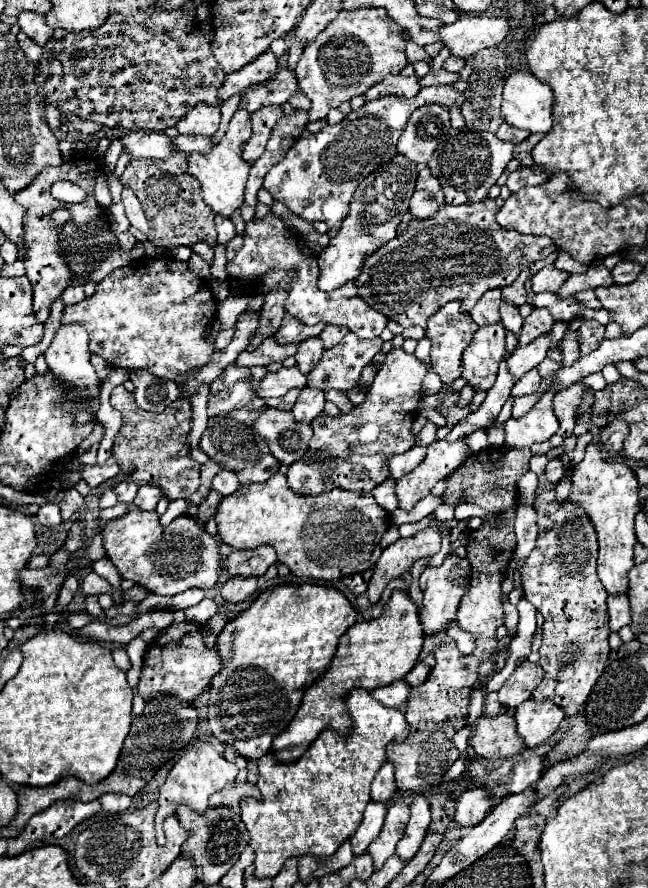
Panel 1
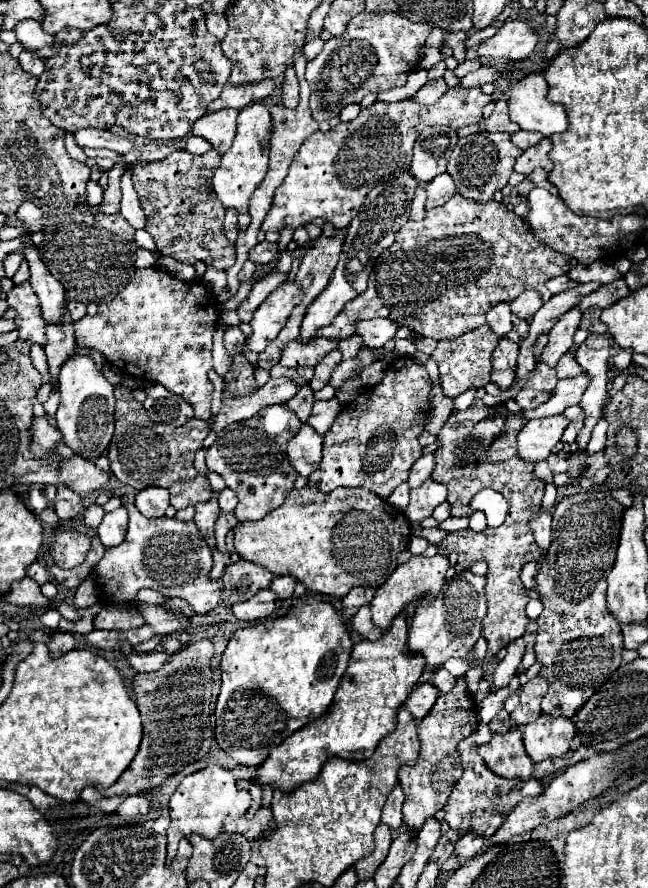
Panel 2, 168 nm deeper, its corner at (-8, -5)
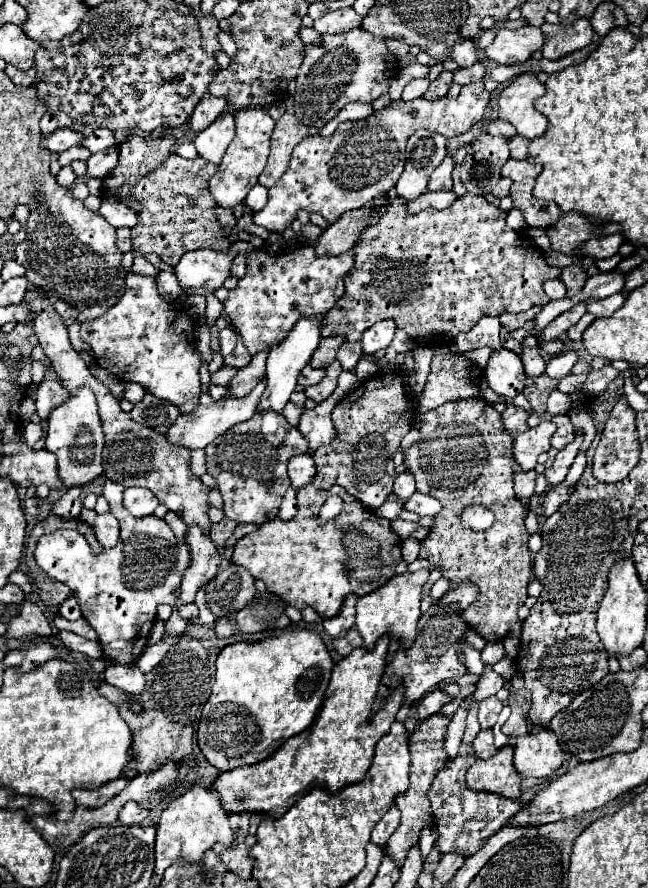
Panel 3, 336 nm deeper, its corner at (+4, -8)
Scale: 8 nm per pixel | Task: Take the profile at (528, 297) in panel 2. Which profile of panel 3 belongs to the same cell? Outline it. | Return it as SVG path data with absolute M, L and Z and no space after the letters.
M532 307L532 309L528 309L528 311L524 311L524 313L504 313L504 315L500 315L500 323L502 323L504 329L516 331L516 329L520 329L526 321L534 319L538 313L540 313L540 307Z

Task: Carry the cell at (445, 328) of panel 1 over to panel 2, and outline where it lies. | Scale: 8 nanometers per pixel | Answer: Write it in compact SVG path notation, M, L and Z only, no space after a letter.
M488 324L466 332L464 336L458 338L446 338L438 342L438 348L434 350L432 358L436 360L438 368L440 368L440 386L444 390L446 396L454 398L458 394L462 394L468 388L480 388L486 386L490 382L490 368L492 368L492 350L498 344L498 336L492 332L492 328Z

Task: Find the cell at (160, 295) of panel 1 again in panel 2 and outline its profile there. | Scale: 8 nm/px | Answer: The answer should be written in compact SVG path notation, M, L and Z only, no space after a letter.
M152 266L136 270L132 282L120 292L120 296L116 296L112 302L100 304L98 314L76 320L74 330L78 346L104 354L104 358L122 374L162 384L170 392L184 396L192 404L196 418L210 420L210 400L214 386L208 378L208 372L212 370L212 334L218 328L218 320L218 304L208 288L204 288L200 282L184 282L166 270Z

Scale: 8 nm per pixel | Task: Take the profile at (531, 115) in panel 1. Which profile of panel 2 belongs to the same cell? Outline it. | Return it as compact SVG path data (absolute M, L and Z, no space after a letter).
M540 72L528 74L516 82L508 98L508 116L522 130L536 130L544 136L564 132L568 128L562 104L548 102L548 84Z

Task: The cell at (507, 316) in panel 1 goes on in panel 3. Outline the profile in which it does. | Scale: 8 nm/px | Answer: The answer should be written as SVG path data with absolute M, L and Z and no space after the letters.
M502 329L502 331L500 331L500 339L502 339L502 347L504 347L504 349L510 349L510 351L514 351L516 355L522 355L522 345L520 345L516 339L512 339L508 331Z

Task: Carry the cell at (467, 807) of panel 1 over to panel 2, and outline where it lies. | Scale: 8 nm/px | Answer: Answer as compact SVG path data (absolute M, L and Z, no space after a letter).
M464 832L460 836L460 840L456 842L456 856L460 860L460 864L464 864L464 860L468 856L474 856L482 846L484 846L486 838L480 836L480 834L474 834L474 832Z

